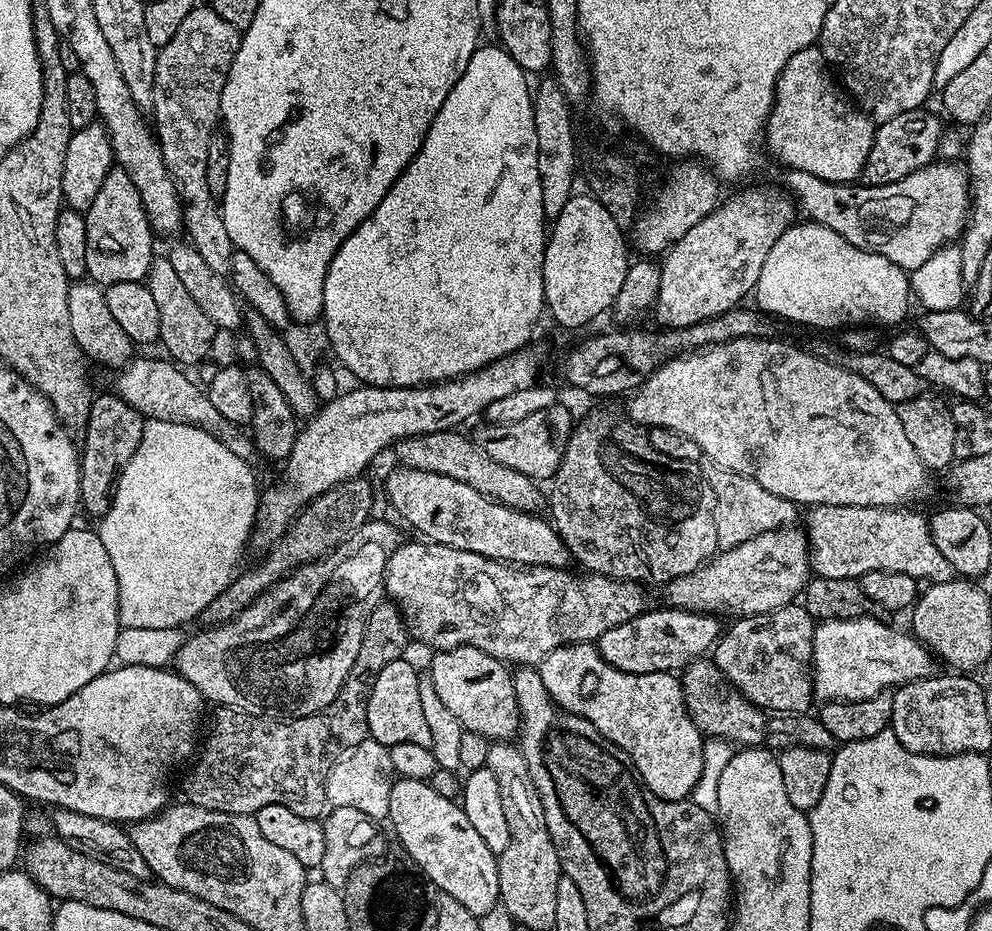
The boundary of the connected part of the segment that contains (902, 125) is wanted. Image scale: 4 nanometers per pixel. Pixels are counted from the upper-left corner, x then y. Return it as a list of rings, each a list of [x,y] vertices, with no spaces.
[[[928,112],[925,116],[920,115],[895,116],[883,121],[876,128],[876,137],[872,143],[870,158],[866,160],[866,166],[862,173],[863,179],[871,187],[881,188],[887,184],[897,184],[898,181],[914,174],[937,159],[936,151],[940,148],[940,135],[943,134],[944,128],[934,113]]]

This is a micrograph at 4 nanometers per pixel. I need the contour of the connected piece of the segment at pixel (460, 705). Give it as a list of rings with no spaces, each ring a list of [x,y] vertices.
[[[469,644],[436,650],[432,656],[430,685],[442,698],[442,706],[454,714],[465,732],[477,732],[487,738],[508,738],[520,722],[512,690],[512,675],[505,661],[496,660]]]

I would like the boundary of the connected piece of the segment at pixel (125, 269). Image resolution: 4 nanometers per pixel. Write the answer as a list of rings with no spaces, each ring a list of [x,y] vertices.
[[[113,166],[102,182],[102,190],[84,213],[86,222],[86,276],[97,286],[120,282],[140,282],[148,275],[154,259],[152,235],[154,229],[148,223],[148,215],[142,206],[142,198],[124,173],[123,168]]]

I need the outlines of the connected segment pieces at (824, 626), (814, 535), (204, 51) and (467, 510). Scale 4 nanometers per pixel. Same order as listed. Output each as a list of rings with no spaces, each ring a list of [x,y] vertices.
[[[860,616],[856,620],[826,620],[815,625],[812,634],[812,658],[810,675],[812,691],[820,702],[849,702],[874,698],[879,692],[888,692],[902,684],[917,679],[918,672],[912,669],[912,660],[908,657],[908,647],[914,644],[913,637],[907,631],[895,632],[885,621],[870,616]]]
[[[818,504],[807,509],[806,559],[811,571],[822,578],[854,580],[871,572],[910,574],[917,582],[941,584],[953,579],[950,562],[934,546],[928,520],[899,507],[863,508]]]
[[[197,6],[190,10],[190,14],[186,14],[182,26],[178,26],[178,34],[174,34],[174,38],[170,38],[170,42],[166,42],[166,46],[155,53],[153,106],[150,111],[152,116],[156,115],[154,136],[158,141],[158,155],[176,181],[181,200],[186,196],[212,196],[210,192],[204,192],[206,154],[210,150],[210,134],[221,119],[220,95],[226,86],[241,35],[241,29],[230,26],[230,22],[226,22],[226,18],[219,16],[211,6]]]
[[[403,466],[397,469],[386,480],[388,500],[404,521],[418,530],[428,529],[431,543],[468,550],[486,559],[520,568],[564,568],[571,563],[571,552],[547,519],[544,521],[535,513],[506,507],[457,479]]]

